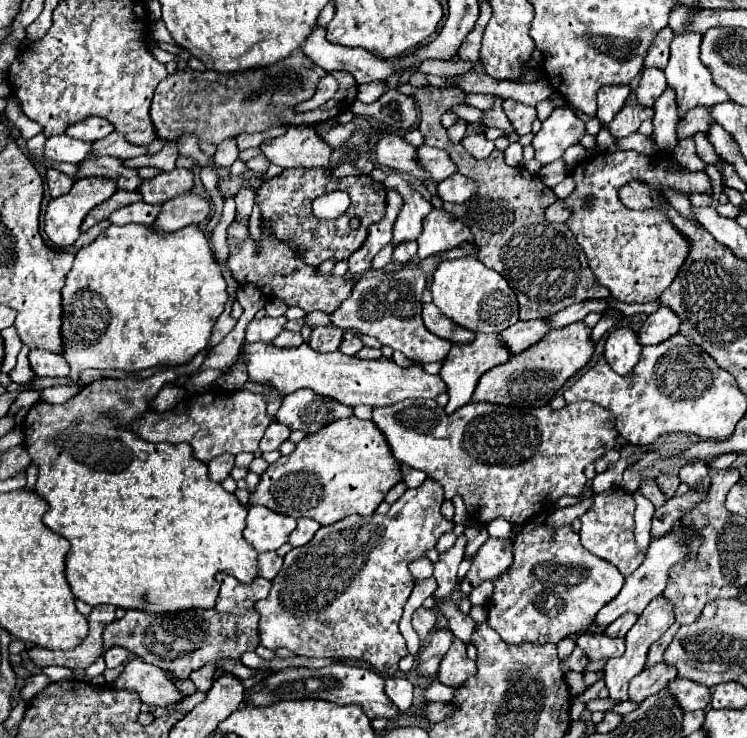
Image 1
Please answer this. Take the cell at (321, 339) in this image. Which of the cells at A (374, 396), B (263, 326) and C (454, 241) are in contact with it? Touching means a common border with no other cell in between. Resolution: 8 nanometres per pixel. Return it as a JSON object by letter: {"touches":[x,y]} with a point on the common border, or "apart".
{"A":{"touches":[320,351]},"B":"apart","C":"apart"}

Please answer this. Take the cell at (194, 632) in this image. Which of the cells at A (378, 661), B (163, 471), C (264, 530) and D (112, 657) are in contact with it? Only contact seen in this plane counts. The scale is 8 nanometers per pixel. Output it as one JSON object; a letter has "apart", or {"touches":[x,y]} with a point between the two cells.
{"A":{"touches":[258,613]},"B":{"touches":[199,608]},"C":"apart","D":{"touches":[119,647]}}

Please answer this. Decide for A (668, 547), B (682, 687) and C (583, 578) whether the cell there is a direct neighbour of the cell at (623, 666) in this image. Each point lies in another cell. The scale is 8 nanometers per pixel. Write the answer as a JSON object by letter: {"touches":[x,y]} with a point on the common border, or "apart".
{"A":{"touches":[649,603]},"B":"apart","C":"apart"}

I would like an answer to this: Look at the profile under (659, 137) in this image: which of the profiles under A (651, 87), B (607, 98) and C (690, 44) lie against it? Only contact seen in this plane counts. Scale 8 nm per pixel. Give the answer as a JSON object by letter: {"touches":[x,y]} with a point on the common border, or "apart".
{"A":{"touches":[659,96]},"B":"apart","C":{"touches":[674,100]}}

